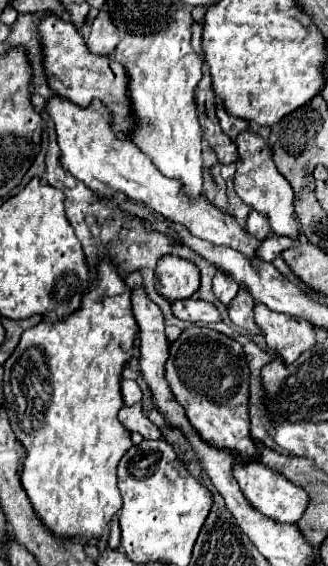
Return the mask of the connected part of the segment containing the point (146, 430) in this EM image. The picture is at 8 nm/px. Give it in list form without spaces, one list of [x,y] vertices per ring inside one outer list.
[[[135,404],[131,408],[123,408],[119,412],[119,420],[129,432],[137,432],[137,434],[141,434],[143,438],[149,438],[149,440],[159,440],[161,438],[159,428],[143,414],[141,404]]]

